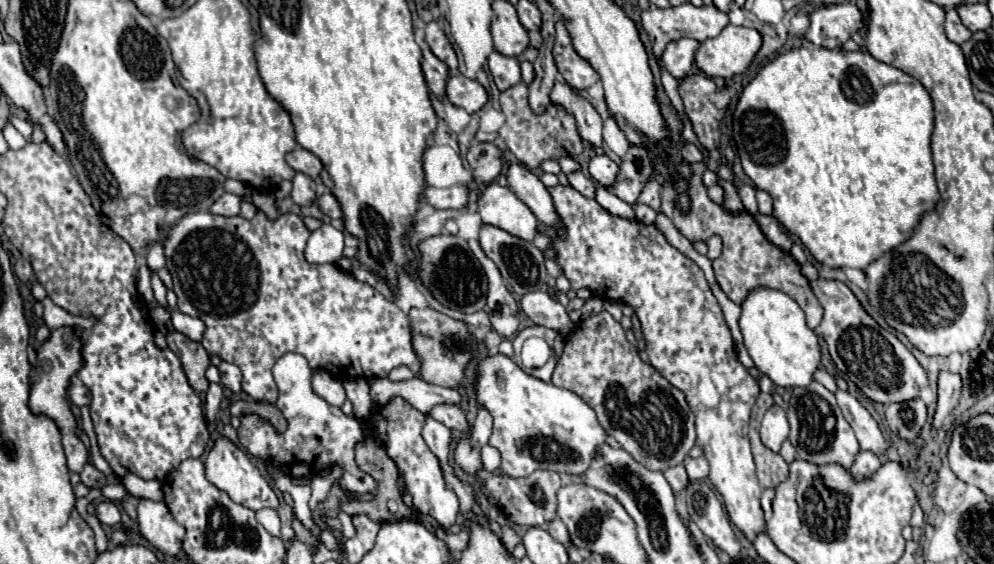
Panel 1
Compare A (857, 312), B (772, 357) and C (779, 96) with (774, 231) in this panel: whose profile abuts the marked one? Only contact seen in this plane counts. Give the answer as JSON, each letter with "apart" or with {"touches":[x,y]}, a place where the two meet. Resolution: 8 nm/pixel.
{"A":"apart","B":"apart","C":{"touches":[782,226]}}

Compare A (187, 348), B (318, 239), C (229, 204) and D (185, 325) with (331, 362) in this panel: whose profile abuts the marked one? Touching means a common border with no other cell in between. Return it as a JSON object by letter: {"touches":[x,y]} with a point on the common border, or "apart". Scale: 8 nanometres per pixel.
{"A":{"touches":[204,348]},"B":{"touches":[309,261]},"C":{"touches":[222,215]},"D":{"touches":[194,317]}}

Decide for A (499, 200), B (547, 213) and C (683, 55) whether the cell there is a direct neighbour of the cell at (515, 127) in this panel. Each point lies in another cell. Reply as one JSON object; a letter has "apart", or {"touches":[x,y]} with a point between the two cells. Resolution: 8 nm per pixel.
{"A":"apart","B":{"touches":[525,166]},"C":"apart"}

